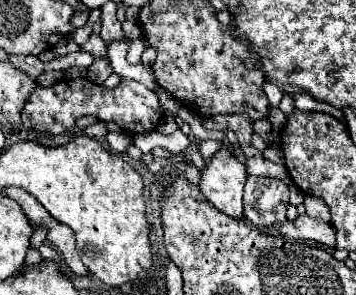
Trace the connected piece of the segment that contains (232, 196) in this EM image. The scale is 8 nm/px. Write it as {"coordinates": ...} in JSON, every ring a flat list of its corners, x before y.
{"coordinates":[[219,149,209,165,201,171,201,193,219,211,243,219,243,187,247,171,227,149]]}

